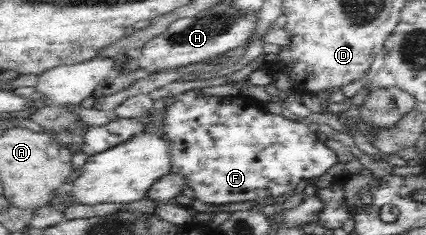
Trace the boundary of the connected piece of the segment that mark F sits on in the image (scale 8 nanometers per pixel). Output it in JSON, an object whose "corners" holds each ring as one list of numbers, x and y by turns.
{"corners":[[193,88,186,92,173,95,172,98,165,100,165,116,163,116,162,126,159,128,163,130,165,135,173,141,173,168,172,172,183,175,189,179,189,188,192,190,195,199,205,202,205,204,231,204,236,202,243,202,246,200,259,200,267,197,278,197,293,191,295,186,301,180,307,180,313,177,319,177,326,173,335,163,338,163,337,152,325,146,323,142,318,139,318,133,310,131,307,125,293,120,289,120,289,116,282,116,271,114,261,107,261,101,251,98,250,96,231,95,231,96,213,96,213,94,205,94,201,88]]}

